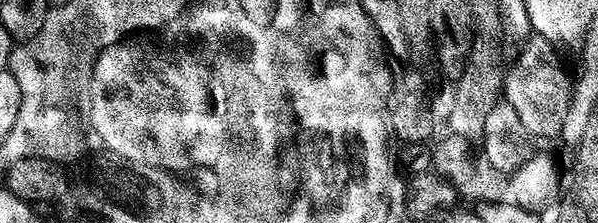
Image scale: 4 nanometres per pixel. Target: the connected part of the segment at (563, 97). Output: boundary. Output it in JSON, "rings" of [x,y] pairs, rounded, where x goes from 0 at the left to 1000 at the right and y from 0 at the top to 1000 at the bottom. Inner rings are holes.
{"rings":[[[890,152],[866,251],[853,274],[841,345],[839,444],[865,493],[865,516],[878,565],[878,583],[891,619],[926,610],[935,619],[946,498],[952,493],[958,435],[958,359],[948,345],[941,287],[935,274],[930,211],[908,161]]]}

